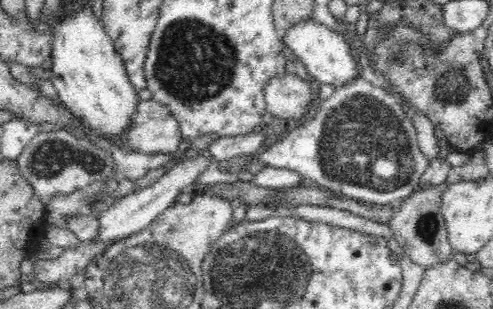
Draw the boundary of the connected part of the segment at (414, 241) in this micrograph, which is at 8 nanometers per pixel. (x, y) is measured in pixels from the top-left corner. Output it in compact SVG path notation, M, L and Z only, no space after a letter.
M447 185L416 188L412 196L408 196L402 202L400 210L397 209L397 213L389 224L392 227L393 238L404 247L406 254L412 261L427 270L442 262L448 262L455 253L448 239L446 221L441 208L441 201L446 190L448 190Z

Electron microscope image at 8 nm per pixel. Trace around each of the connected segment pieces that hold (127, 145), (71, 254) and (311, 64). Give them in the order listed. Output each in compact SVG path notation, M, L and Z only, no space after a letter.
M154 99L142 102L122 148L152 154L176 151L183 134L179 120L168 108Z
M124 237L109 241L86 241L64 252L55 259L36 259L33 267L35 278L45 284L57 284L60 280L70 280L84 271L96 254L104 254L110 246L121 242Z
M314 18L292 25L285 32L283 41L293 57L302 60L308 74L314 76L321 85L332 85L334 89L340 88L352 82L356 76L360 76L346 36Z

